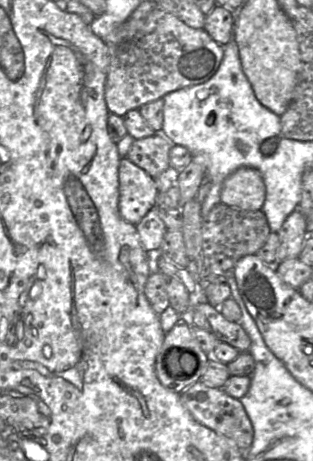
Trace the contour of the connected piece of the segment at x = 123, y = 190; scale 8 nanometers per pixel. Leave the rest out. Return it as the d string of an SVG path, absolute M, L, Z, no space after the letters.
M127 158L119 164L119 213L134 225L158 203L155 179Z

